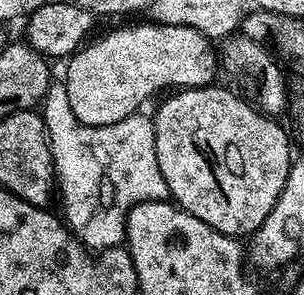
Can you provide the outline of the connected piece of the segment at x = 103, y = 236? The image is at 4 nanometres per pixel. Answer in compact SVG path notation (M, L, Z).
M56 79L49 84L42 102L44 130L48 132L48 146L52 152L54 181L58 186L58 197L64 204L62 220L72 234L92 251L106 251L124 241L124 223L129 209L139 201L163 201L169 196L166 179L158 167L158 157L154 147L154 127L152 117L133 115L120 122L104 126L88 126L81 123L71 111L63 80Z

